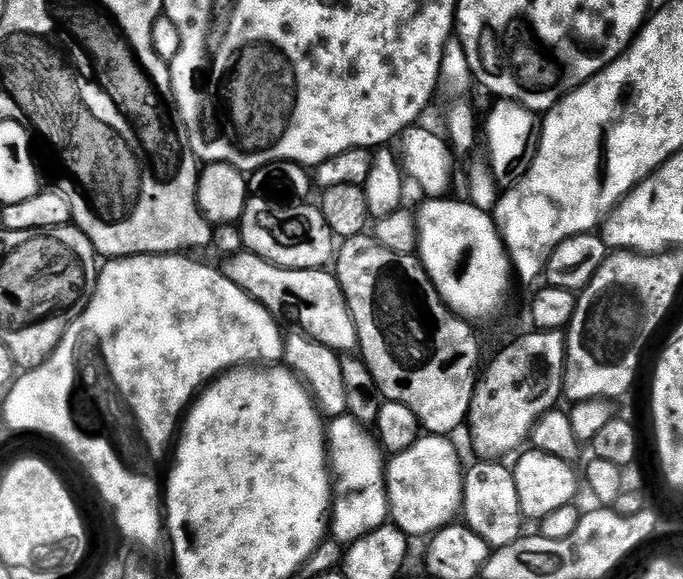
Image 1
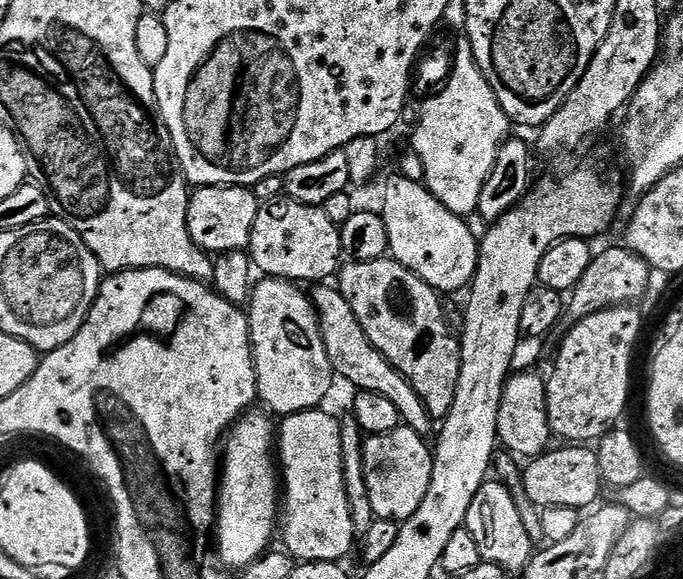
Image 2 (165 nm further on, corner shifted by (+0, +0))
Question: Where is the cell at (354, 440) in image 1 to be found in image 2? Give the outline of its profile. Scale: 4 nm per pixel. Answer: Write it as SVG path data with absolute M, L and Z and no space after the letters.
M313 410L310 412L299 412L293 416L283 417L283 428L278 432L278 452L282 457L282 482L286 491L286 515L282 520L282 536L284 532L283 547L291 555L295 556L302 562L315 562L317 560L331 560L333 562L343 561L343 556L352 548L352 543L357 543L358 532L356 536L356 520L352 517L352 500L348 497L348 476L344 473L344 436L340 433L340 424L325 410Z

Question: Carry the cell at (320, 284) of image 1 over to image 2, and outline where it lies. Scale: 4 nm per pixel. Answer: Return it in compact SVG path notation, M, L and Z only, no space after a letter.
M332 286L317 287L320 289L316 293L313 291L310 299L316 306L324 330L326 350L330 354L335 371L339 375L341 372L353 384L353 389L382 394L386 398L390 398L390 402L394 402L394 406L398 406L403 423L407 427L413 428L414 431L421 434L428 434L434 420L429 416L428 408L414 390L414 386L410 386L407 378L398 369L393 368L389 360L373 346L370 338L366 338L352 309L352 301L348 299L347 295L341 289L339 292L336 288L328 287Z

